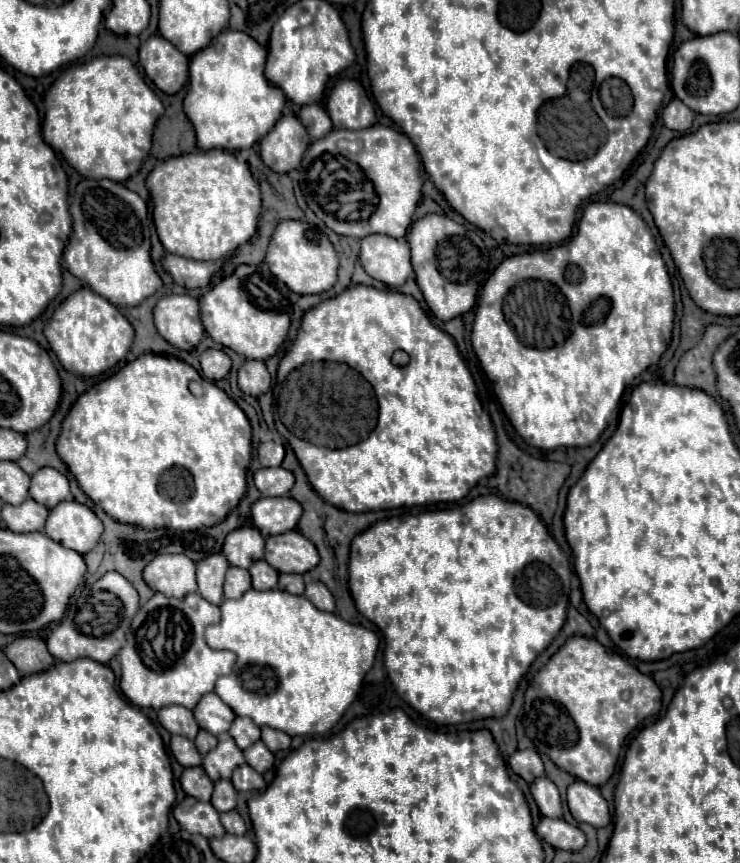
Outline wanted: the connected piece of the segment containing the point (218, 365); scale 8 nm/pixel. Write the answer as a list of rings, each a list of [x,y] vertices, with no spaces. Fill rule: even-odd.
[[[206,349],[200,355],[200,363],[202,363],[204,375],[212,381],[226,379],[228,373],[230,373],[230,367],[232,367],[230,357],[224,351],[218,351],[218,349]]]

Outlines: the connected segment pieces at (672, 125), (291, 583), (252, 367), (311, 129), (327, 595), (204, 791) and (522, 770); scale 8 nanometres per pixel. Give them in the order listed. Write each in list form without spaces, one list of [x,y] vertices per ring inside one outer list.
[[[672,99],[664,113],[662,113],[662,119],[664,119],[664,125],[672,131],[688,131],[692,127],[692,119],[694,119],[694,113],[680,101],[680,99]]]
[[[282,573],[280,575],[280,589],[288,591],[292,595],[302,595],[304,593],[302,575],[286,575],[286,573]]]
[[[244,361],[244,365],[238,371],[238,387],[242,389],[242,393],[252,395],[252,397],[260,397],[270,389],[270,373],[262,363],[258,361]]]
[[[312,103],[310,107],[302,107],[298,117],[300,117],[302,125],[306,127],[306,131],[310,133],[312,139],[322,139],[324,135],[328,135],[332,131],[330,117],[326,115],[324,107],[318,103]]]
[[[314,581],[310,585],[306,585],[306,593],[304,597],[320,611],[326,611],[326,613],[334,613],[336,611],[336,605],[334,605],[334,597],[332,593],[328,591],[328,587],[320,581]]]
[[[202,767],[184,769],[184,773],[180,777],[180,783],[182,783],[184,793],[198,799],[198,801],[208,801],[210,795],[212,795],[212,789],[214,789],[214,783],[202,771]]]
[[[524,749],[524,751],[516,751],[514,755],[510,755],[508,765],[512,767],[512,771],[516,775],[520,775],[526,783],[532,783],[536,777],[544,775],[544,763],[540,759],[540,755],[534,749]]]

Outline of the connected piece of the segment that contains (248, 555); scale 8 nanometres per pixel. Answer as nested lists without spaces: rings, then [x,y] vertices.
[[[240,527],[228,533],[222,555],[230,565],[248,569],[254,561],[260,561],[264,555],[264,539],[254,531],[254,527]]]

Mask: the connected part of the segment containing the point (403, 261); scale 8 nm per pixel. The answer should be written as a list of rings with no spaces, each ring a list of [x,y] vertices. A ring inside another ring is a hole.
[[[388,235],[364,237],[360,241],[360,263],[372,279],[388,287],[400,287],[412,275],[406,239],[390,239]]]

